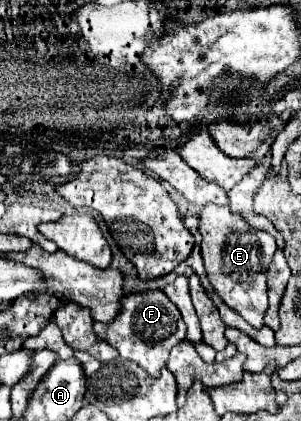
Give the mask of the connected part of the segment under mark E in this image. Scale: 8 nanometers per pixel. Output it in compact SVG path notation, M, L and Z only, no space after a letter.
M206 203L198 213L202 235L202 259L214 291L228 307L234 307L252 327L262 327L262 317L268 309L266 297L266 269L276 251L272 235L252 229L240 215L234 215L226 205Z

